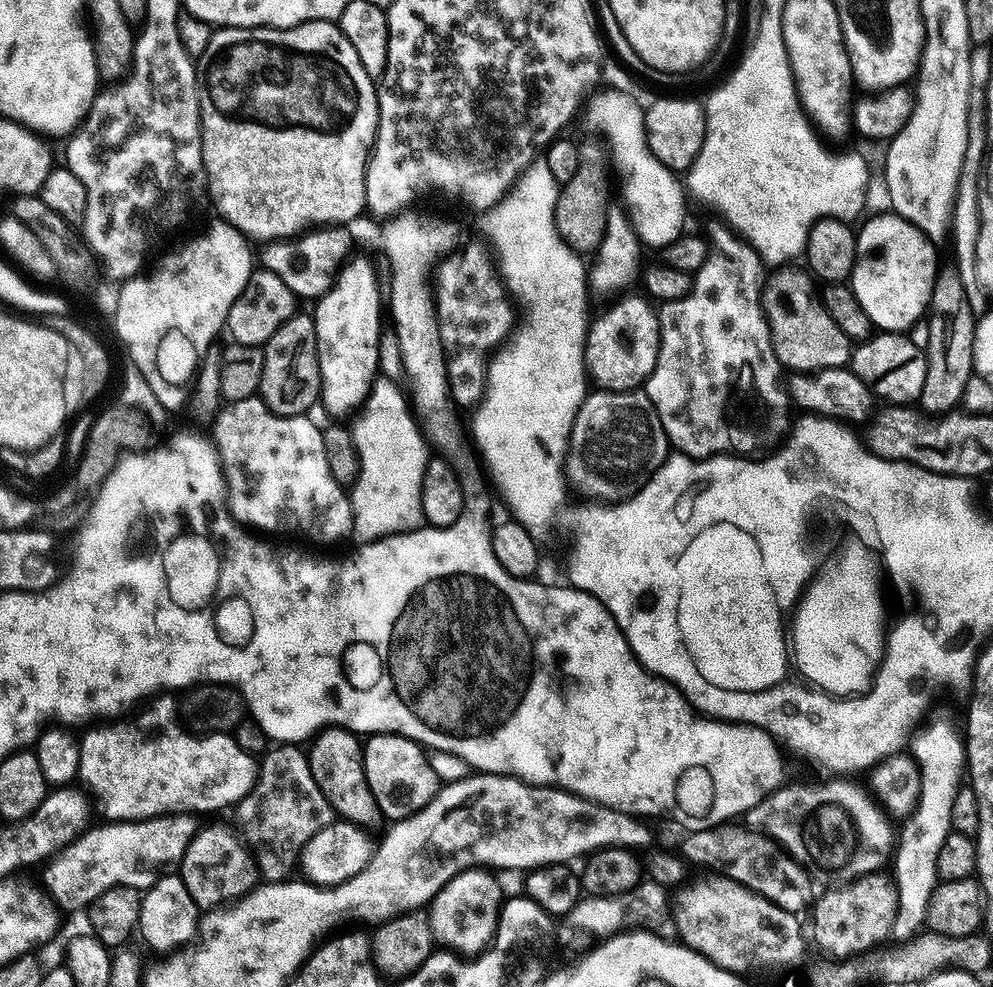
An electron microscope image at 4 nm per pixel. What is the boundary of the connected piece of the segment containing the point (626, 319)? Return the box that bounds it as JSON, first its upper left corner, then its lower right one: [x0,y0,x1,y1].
[584,294,660,392]

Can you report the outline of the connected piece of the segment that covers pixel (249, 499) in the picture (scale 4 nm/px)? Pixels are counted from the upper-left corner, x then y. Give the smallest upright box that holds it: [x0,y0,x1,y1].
[210,395,352,544]

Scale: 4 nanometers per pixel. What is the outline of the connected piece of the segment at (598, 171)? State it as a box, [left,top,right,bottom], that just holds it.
[554,139,610,254]

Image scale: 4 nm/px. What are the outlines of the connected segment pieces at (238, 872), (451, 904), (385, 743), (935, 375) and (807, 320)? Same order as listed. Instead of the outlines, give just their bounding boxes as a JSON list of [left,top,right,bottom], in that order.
[[178,824,257,909],[427,866,500,958],[362,734,442,822],[919,290,977,414],[762,275,853,372]]

